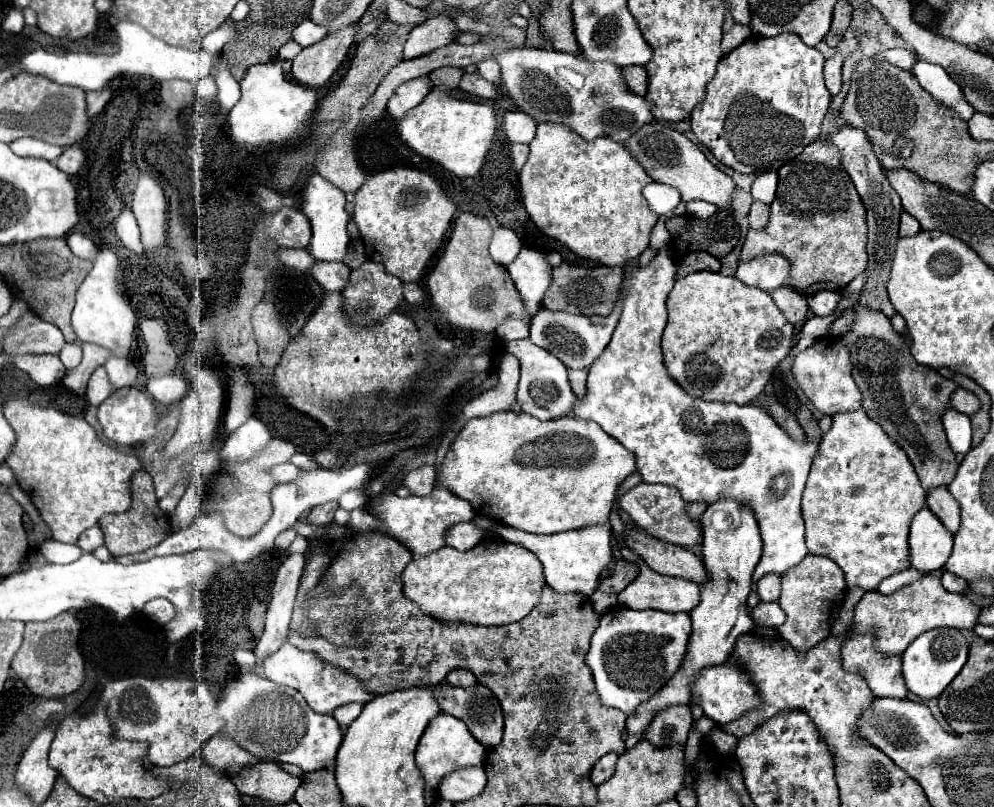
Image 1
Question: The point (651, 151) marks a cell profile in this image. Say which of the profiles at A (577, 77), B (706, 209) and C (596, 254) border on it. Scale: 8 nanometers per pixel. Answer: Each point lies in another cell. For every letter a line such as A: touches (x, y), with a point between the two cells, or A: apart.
A: touches (637, 130)
B: touches (706, 202)
C: touches (638, 162)

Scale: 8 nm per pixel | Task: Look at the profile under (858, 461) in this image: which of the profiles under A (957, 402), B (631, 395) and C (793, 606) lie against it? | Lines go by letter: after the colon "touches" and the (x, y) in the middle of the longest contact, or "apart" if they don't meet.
A: apart
B: touches (802, 495)
C: touches (834, 562)

